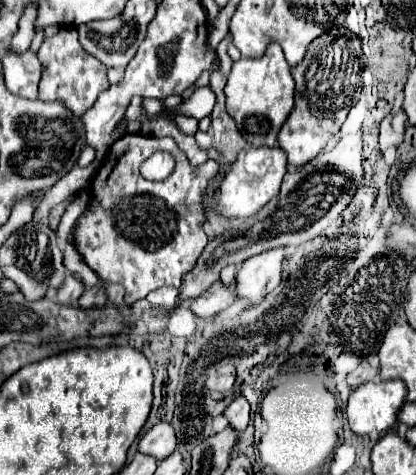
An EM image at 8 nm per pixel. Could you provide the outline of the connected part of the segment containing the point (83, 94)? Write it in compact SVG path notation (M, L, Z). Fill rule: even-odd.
M64 27L54 37L46 37L38 51L38 57L44 63L40 99L64 101L64 105L78 117L84 115L84 111L88 111L92 103L96 103L98 95L110 87L110 81L106 77L108 67L80 47L78 31L74 27Z

